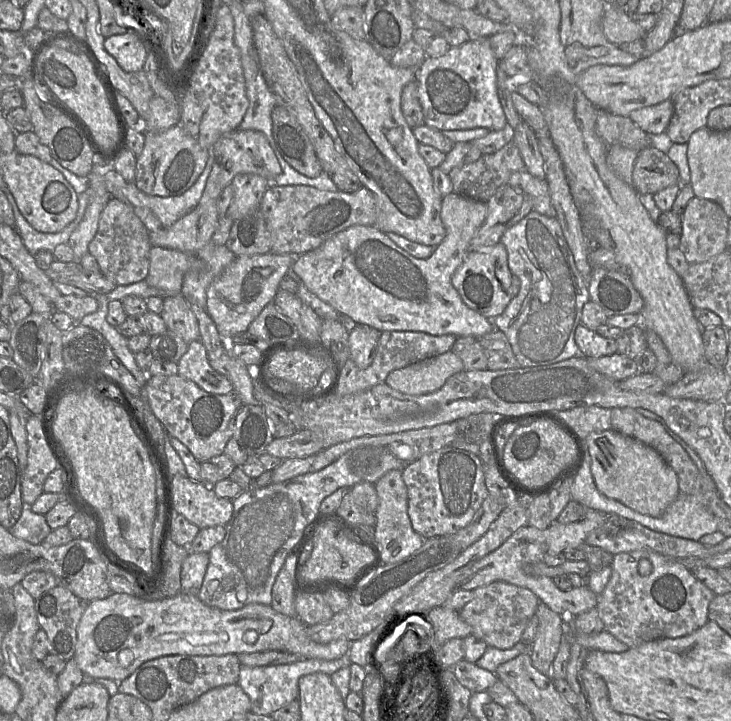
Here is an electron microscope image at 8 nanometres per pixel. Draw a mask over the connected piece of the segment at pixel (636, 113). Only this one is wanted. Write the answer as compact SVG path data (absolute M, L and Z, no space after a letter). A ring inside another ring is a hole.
M671 99L653 106L632 111L631 120L648 134L660 134L667 130L674 114L674 104Z

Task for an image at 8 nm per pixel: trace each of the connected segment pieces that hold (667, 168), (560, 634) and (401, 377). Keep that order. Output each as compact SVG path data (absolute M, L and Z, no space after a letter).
M652 146L641 150L635 159L632 185L639 194L652 194L679 182L679 170L664 153Z
M540 602L536 616L538 630L530 647L532 665L542 674L550 675L552 662L566 634L565 619Z
M451 350L390 372L386 383L409 395L422 395L440 389L452 375L464 370L463 362Z

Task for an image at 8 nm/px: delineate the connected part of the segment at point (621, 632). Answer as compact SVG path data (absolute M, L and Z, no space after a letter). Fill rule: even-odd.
M635 550L614 555L612 574L598 597L597 609L604 630L632 648L654 640L687 636L701 628L709 621L708 607L714 597L714 593L680 561L653 551ZM641 559L648 559L652 564L653 569L648 576L639 574L638 564Z

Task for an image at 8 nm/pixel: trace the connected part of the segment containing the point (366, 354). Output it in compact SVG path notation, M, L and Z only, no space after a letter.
M356 324L348 333L350 358L357 367L367 368L374 360L380 333L368 325Z

